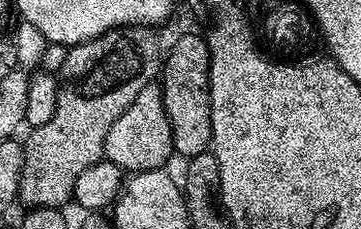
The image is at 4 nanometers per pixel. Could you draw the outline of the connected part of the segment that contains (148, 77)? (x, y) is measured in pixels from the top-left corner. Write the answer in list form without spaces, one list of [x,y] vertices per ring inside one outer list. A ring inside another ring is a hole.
[[[131,24],[125,28],[112,28],[102,36],[92,38],[83,44],[75,44],[64,58],[64,66],[60,73],[58,97],[56,98],[56,114],[44,122],[44,126],[33,129],[30,137],[24,140],[24,170],[20,174],[18,200],[33,208],[57,208],[70,204],[76,178],[88,166],[103,159],[104,142],[108,138],[108,130],[112,130],[112,122],[132,106],[132,101],[144,86],[155,83],[159,79],[164,59],[163,45],[158,45],[157,31],[141,24]]]

